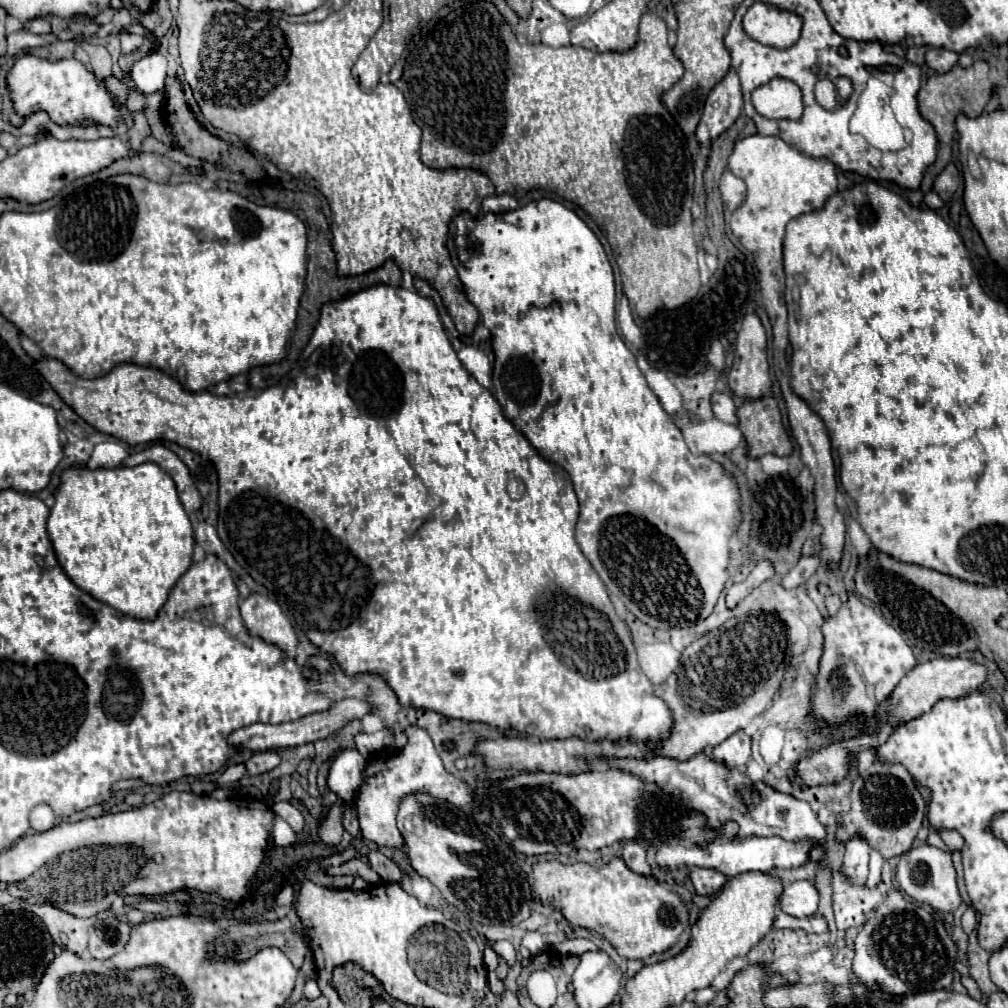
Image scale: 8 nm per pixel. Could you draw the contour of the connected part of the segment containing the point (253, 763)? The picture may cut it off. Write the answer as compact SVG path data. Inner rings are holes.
M258 751L258 753L252 753L244 765L250 775L256 775L256 773L266 773L278 767L278 763L280 763L278 751Z

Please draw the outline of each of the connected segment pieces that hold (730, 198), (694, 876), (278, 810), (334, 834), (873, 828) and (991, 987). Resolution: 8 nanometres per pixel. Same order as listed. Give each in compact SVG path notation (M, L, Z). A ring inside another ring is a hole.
M726 171L720 179L720 193L722 193L722 203L728 211L736 211L746 197L746 185L742 179L734 177L730 171Z
M700 867L690 869L690 879L698 895L716 895L726 883L726 877L722 873L714 869L700 869Z
M288 801L276 803L276 805L272 807L272 811L274 811L276 815L280 815L282 819L286 819L288 825L290 825L296 833L302 831L302 827L304 827L304 817L302 817L302 813L300 813L292 803L288 803Z
M344 807L328 809L326 817L318 825L318 835L320 835L322 843L340 843L342 841L342 833L344 833L342 815L344 815Z
M874 761L864 771L864 775L860 773L852 781L850 809L848 813L842 813L838 817L836 841L846 843L856 837L856 833L864 833L864 837L868 837L868 845L872 845L872 849L876 849L888 861L906 853L912 847L912 841L924 821L924 815L926 803L914 787L910 773L902 765L882 765Z
M976 931L970 933L970 959L967 966L970 967L970 977L980 985L984 997L988 997L990 993L994 993L998 987L992 983L990 973L988 973L988 953L980 947L978 939L976 939Z

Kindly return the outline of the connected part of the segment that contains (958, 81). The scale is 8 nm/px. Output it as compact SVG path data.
M980 61L980 63L974 63L968 69L956 65L952 71L944 73L944 75L934 75L918 91L920 115L928 123L932 123L932 127L936 129L936 135L938 135L938 157L932 163L932 169L926 169L926 173L924 173L924 179L922 179L922 185L920 185L922 193L928 193L932 189L934 177L946 167L946 163L952 157L952 141L954 141L954 135L956 135L956 117L960 113L964 113L966 117L978 117L982 113L982 109L986 107L986 103L990 101L994 89L996 89L996 85L988 81L988 63Z

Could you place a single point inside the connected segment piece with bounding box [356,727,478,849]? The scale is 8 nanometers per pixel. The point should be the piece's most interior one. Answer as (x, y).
(417, 768)

